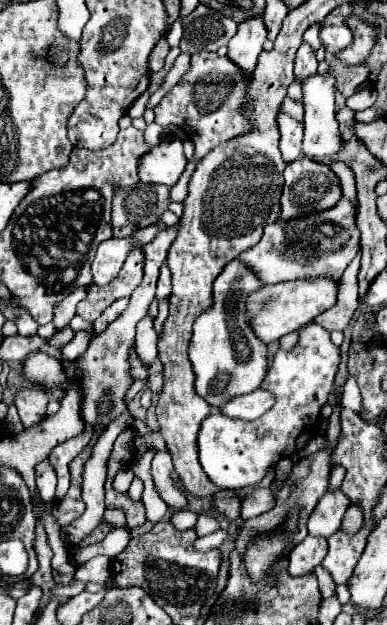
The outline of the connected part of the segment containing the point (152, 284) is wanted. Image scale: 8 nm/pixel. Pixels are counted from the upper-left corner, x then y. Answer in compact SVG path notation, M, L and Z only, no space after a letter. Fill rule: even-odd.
M170 227L166 231L160 231L150 243L144 245L144 259L146 259L146 265L144 265L144 279L140 283L140 287L132 293L130 297L130 305L128 309L114 321L106 327L104 333L100 335L94 335L88 349L72 363L66 365L64 373L66 373L66 383L62 383L60 387L52 389L50 395L56 399L56 401L62 401L62 397L66 395L66 391L72 387L72 385L78 385L80 387L80 393L82 393L82 403L80 403L80 417L84 421L84 425L90 425L94 431L96 431L96 425L102 423L104 427L128 413L128 403L126 403L126 391L130 389L132 385L132 375L130 375L130 353L132 353L132 347L134 347L134 335L136 335L136 323L148 313L148 307L154 299L154 291L156 291L156 281L158 281L158 273L160 273L160 267L166 263L166 257L168 257L168 249L172 245L176 237L176 227ZM104 391L112 391L114 395L114 409L110 415L100 415L98 409L96 409L96 403L100 399L100 395Z

